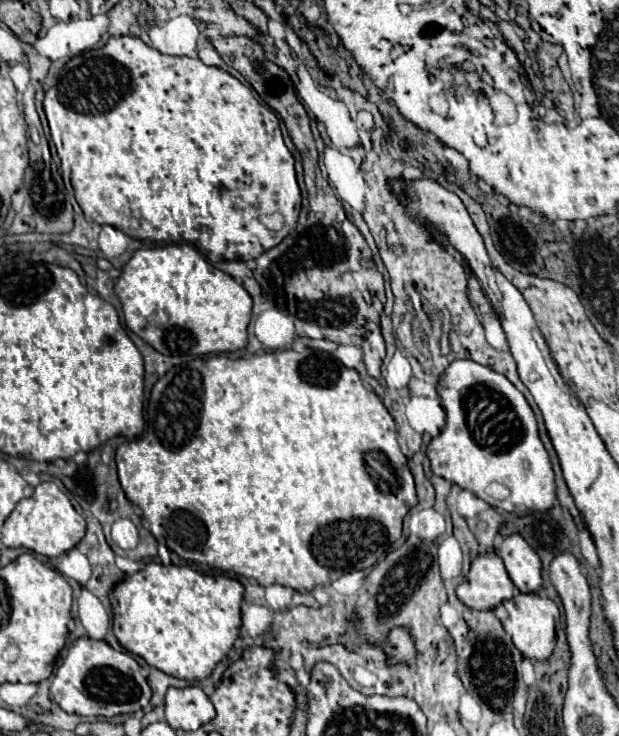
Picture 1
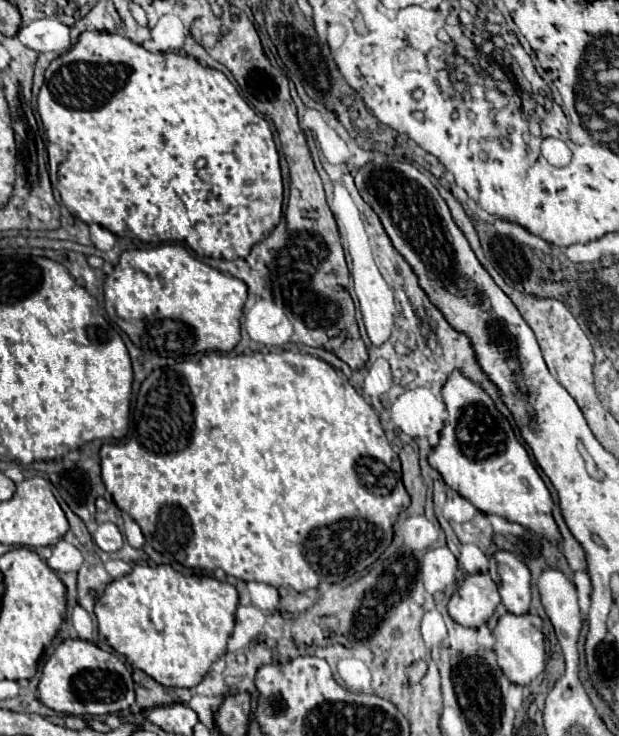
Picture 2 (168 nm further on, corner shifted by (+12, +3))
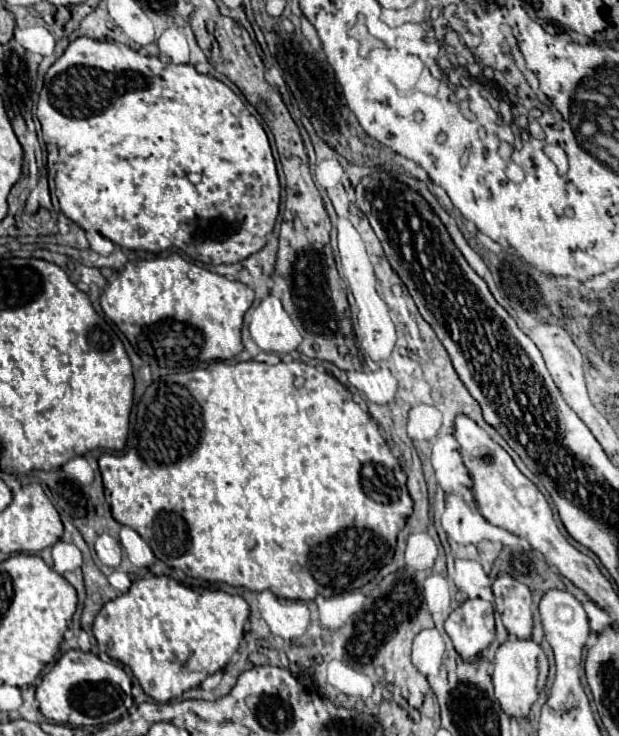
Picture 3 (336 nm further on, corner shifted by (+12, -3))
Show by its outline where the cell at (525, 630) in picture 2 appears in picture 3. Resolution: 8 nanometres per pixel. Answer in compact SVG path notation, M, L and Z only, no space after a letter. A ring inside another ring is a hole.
M508 637L506 643L502 643L496 651L494 663L492 663L492 681L494 681L494 693L502 705L502 709L510 717L524 717L528 715L532 703L538 697L538 653L540 653L540 643L534 639L518 639L518 637Z

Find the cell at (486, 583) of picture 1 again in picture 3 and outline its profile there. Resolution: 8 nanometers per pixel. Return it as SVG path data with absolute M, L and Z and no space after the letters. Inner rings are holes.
M480 597L466 599L446 619L446 633L464 659L476 659L494 641L494 605Z

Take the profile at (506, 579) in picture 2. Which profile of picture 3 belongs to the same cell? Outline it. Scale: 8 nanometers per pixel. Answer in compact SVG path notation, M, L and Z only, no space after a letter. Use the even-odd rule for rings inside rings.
M500 573L492 583L494 605L502 617L508 633L516 637L530 637L532 633L532 595L530 589L516 581L510 573Z

